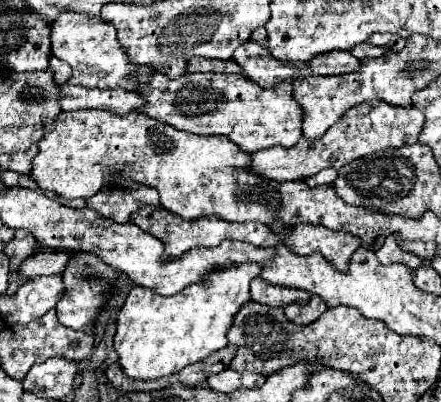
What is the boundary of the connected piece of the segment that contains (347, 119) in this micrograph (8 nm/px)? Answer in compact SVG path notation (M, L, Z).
M370 100L356 108L344 112L344 116L318 140L300 138L292 148L266 148L264 152L250 154L248 170L256 176L264 176L274 182L292 182L304 180L308 176L318 174L324 168L342 168L344 164L378 152L380 148L400 148L418 142L418 134L422 132L424 114L420 114L414 106L400 108L384 104L382 100Z

